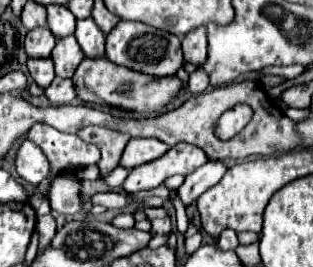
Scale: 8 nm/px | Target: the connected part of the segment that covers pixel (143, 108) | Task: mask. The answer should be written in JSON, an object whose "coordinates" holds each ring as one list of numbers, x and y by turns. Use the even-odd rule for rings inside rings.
{"coordinates":[[85,58,79,68,75,70,73,76,75,82,75,90,77,96,83,102,89,104,99,104,99,106,115,106,115,108,123,108,123,110,133,110,139,114,151,114,151,112,159,112,161,108,165,108,171,100,175,100,185,84,177,78,177,76,165,76,165,78,157,78,157,76,149,76,149,74,141,74,123,66,117,66,113,62,109,62,107,58]]}

